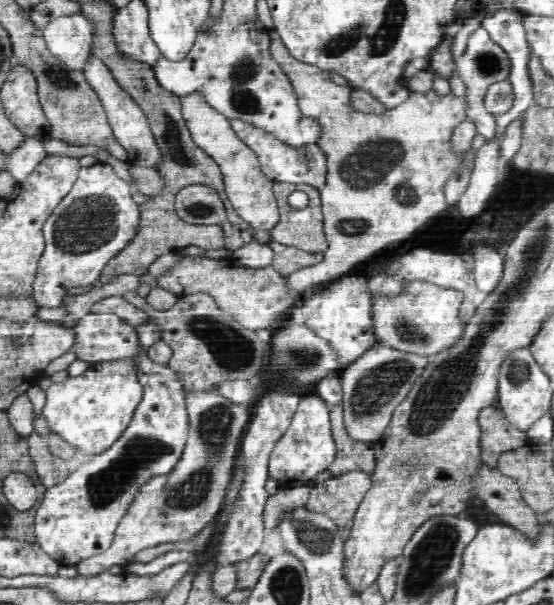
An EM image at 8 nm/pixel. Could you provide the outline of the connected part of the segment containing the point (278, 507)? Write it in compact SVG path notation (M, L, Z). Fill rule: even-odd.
M312 483L298 485L292 489L279 490L277 494L270 495L264 507L265 528L278 527L279 515L292 506L306 506L311 492Z

